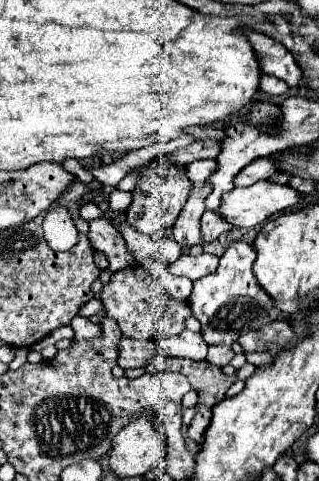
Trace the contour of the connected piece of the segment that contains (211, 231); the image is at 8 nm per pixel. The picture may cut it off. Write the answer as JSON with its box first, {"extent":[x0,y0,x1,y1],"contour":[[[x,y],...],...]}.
{"extent":[201,211,231,245],"contour":[[[205,211],[203,217],[201,217],[201,233],[203,233],[203,241],[201,245],[207,245],[211,241],[215,241],[221,233],[229,233],[231,225],[225,223],[219,213],[215,211]]]}

